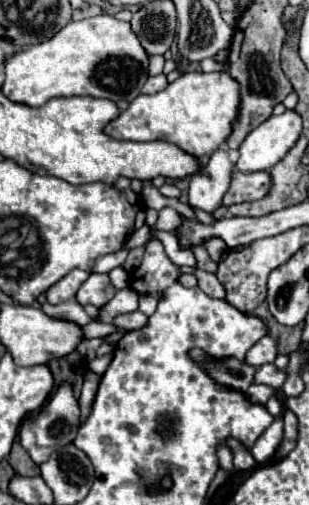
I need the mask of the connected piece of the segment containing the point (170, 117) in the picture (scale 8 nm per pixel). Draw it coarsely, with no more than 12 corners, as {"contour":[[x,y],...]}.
{"contour":[[184,73],[138,95],[106,125],[124,141],[188,155],[226,143],[240,87],[230,73]]}

